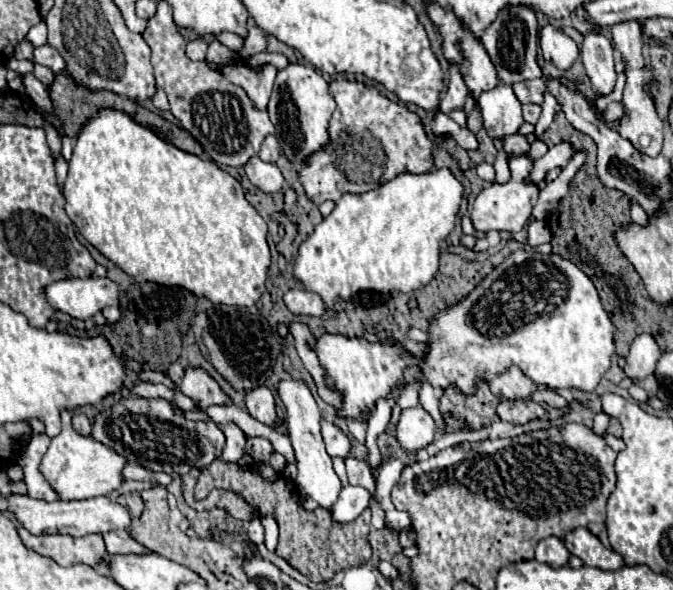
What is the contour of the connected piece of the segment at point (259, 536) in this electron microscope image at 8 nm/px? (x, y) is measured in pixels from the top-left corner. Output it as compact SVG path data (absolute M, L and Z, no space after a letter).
M253 518L253 520L251 520L251 524L249 524L249 528L247 528L247 536L249 536L251 542L263 544L263 526L261 526L259 518Z

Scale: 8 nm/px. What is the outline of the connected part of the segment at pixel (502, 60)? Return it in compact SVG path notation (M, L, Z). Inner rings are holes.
M507 6L499 12L497 20L481 38L483 48L487 50L493 66L497 68L499 80L503 84L517 84L533 78L541 78L541 68L537 64L537 44L539 44L539 24L535 12L525 6Z

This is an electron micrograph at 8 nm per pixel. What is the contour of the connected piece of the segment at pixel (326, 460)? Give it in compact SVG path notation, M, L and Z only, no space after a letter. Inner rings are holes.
M281 380L279 382L279 398L285 404L287 410L287 434L291 438L295 456L297 456L297 490L305 496L311 496L313 500L317 500L317 504L321 508L331 508L339 496L341 490L341 480L337 478L337 474L333 472L333 464L331 464L331 456L325 452L325 442L321 438L321 410L315 402L315 396L311 394L309 386L305 380Z

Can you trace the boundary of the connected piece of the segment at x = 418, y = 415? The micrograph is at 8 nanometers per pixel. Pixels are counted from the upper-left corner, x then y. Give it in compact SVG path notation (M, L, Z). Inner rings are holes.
M417 406L401 410L395 436L405 450L421 450L433 442L433 430L435 430L435 420L425 408Z

